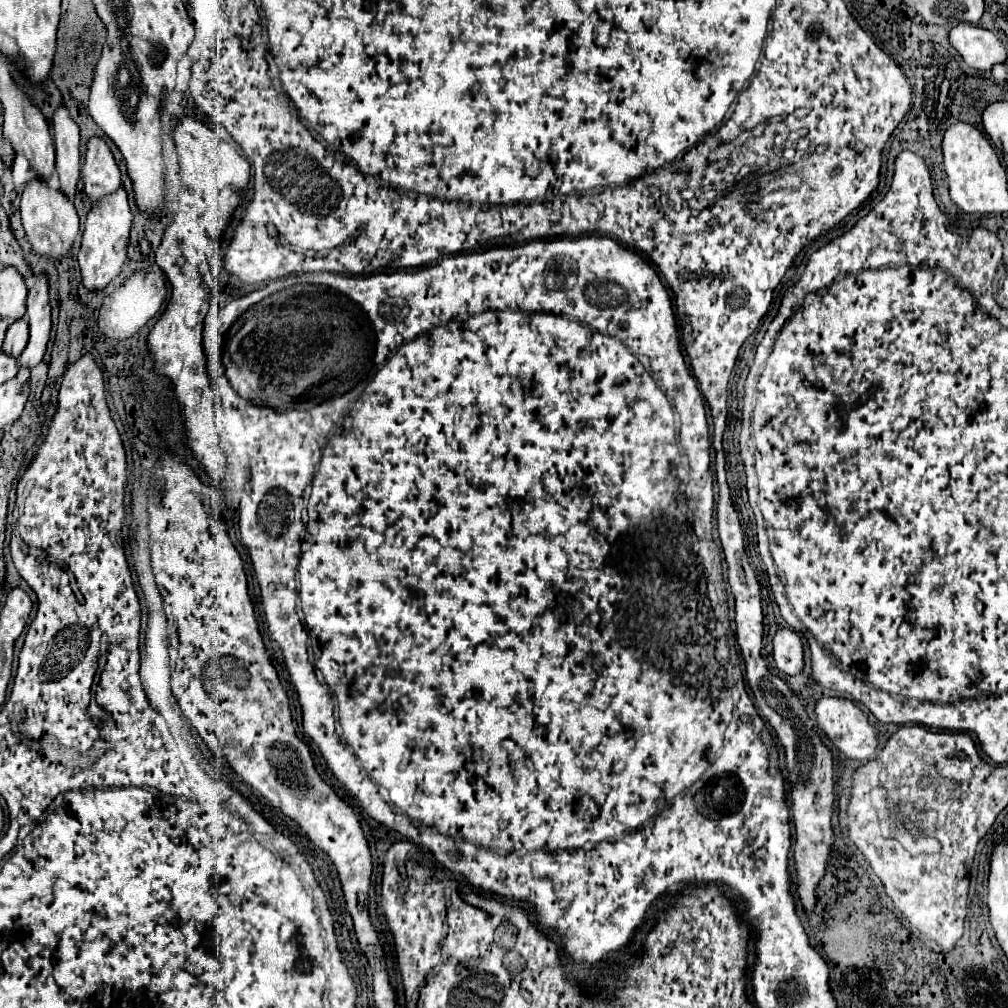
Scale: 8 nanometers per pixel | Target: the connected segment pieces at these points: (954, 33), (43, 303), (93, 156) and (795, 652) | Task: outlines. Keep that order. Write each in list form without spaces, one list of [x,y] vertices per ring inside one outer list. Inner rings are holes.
[[[969,22],[951,28],[949,42],[975,70],[991,70],[993,64],[1003,62],[1007,58],[1005,46],[997,40],[993,32]]]
[[[37,276],[35,286],[29,290],[27,322],[29,322],[29,342],[23,354],[19,356],[19,366],[33,368],[43,360],[51,332],[51,306],[45,276]]]
[[[93,136],[87,140],[81,176],[85,182],[85,192],[91,198],[91,202],[99,200],[99,196],[111,194],[121,186],[121,172],[103,138]]]
[[[777,628],[773,636],[773,658],[781,672],[793,676],[803,668],[803,644],[795,630]]]

